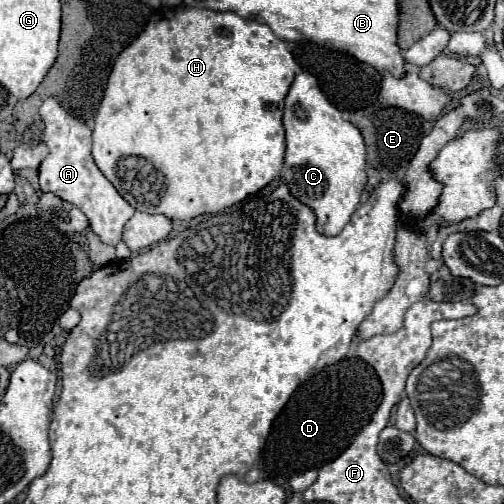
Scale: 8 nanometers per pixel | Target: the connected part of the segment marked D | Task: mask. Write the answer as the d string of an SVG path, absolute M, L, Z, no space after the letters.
M345 358L323 368L323 372L299 386L273 422L273 430L263 452L267 468L263 470L263 478L273 480L275 484L281 484L281 480L289 482L291 476L311 468L321 468L341 456L357 432L371 420L381 396L383 390L375 370L359 358Z

